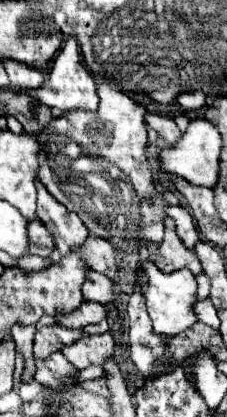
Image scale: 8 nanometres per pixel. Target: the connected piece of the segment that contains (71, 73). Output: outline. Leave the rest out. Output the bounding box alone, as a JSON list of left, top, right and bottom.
[17,37,99,113]

